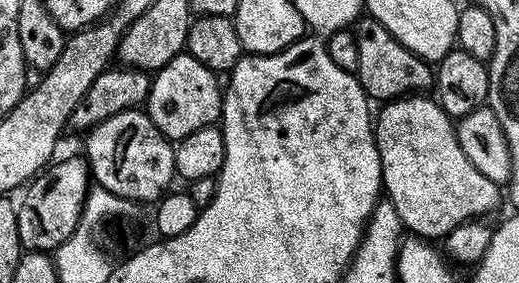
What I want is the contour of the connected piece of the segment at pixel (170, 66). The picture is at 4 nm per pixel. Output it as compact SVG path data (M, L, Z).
M189 54L172 58L167 65L153 73L150 94L146 97L145 112L162 131L167 140L181 142L193 137L201 128L219 123L222 115L223 89L218 88L219 77L208 66Z

